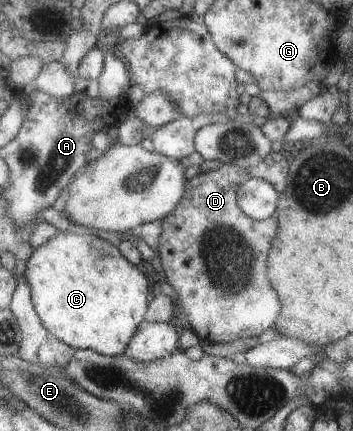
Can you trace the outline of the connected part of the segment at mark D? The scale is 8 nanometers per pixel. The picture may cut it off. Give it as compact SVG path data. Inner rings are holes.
M271 152L258 166L242 168L238 164L226 164L216 170L201 172L186 182L186 196L178 208L168 214L163 221L159 236L159 257L167 282L178 295L177 309L181 309L190 322L191 330L204 344L226 344L238 338L260 336L272 328L280 314L282 306L272 282L268 278L268 254L272 240L278 232L279 220L275 214L256 220L250 218L239 205L238 189L243 182L252 176L260 176L270 182L280 193L288 186L288 160L282 154Z

